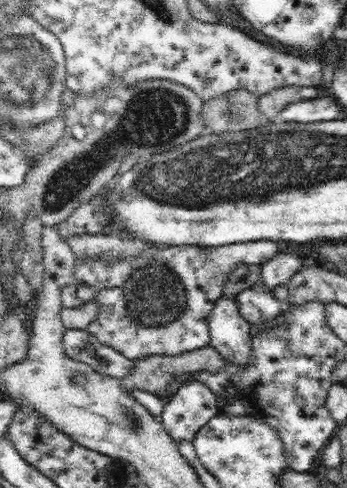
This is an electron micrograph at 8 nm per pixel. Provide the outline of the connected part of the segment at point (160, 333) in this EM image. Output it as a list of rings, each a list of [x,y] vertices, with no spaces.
[[[259,240],[212,248],[147,246],[139,255],[124,260],[77,258],[74,265],[77,285],[84,283],[96,289],[94,301],[98,303],[98,316],[86,331],[96,341],[109,345],[132,361],[151,355],[175,356],[206,347],[210,344],[208,317],[227,281],[211,281],[211,271],[229,275],[239,264],[264,264],[278,253],[277,242]]]

